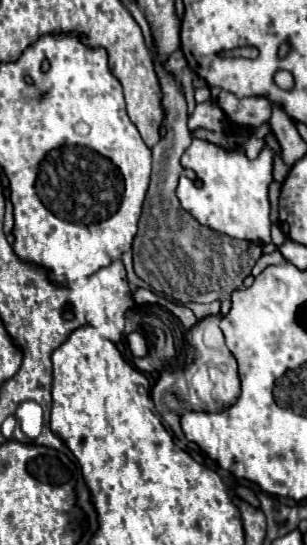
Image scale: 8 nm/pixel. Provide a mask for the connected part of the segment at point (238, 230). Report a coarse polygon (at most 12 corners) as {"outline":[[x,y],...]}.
{"outline":[[193,139],[177,197],[201,225],[271,243],[273,151]]}

